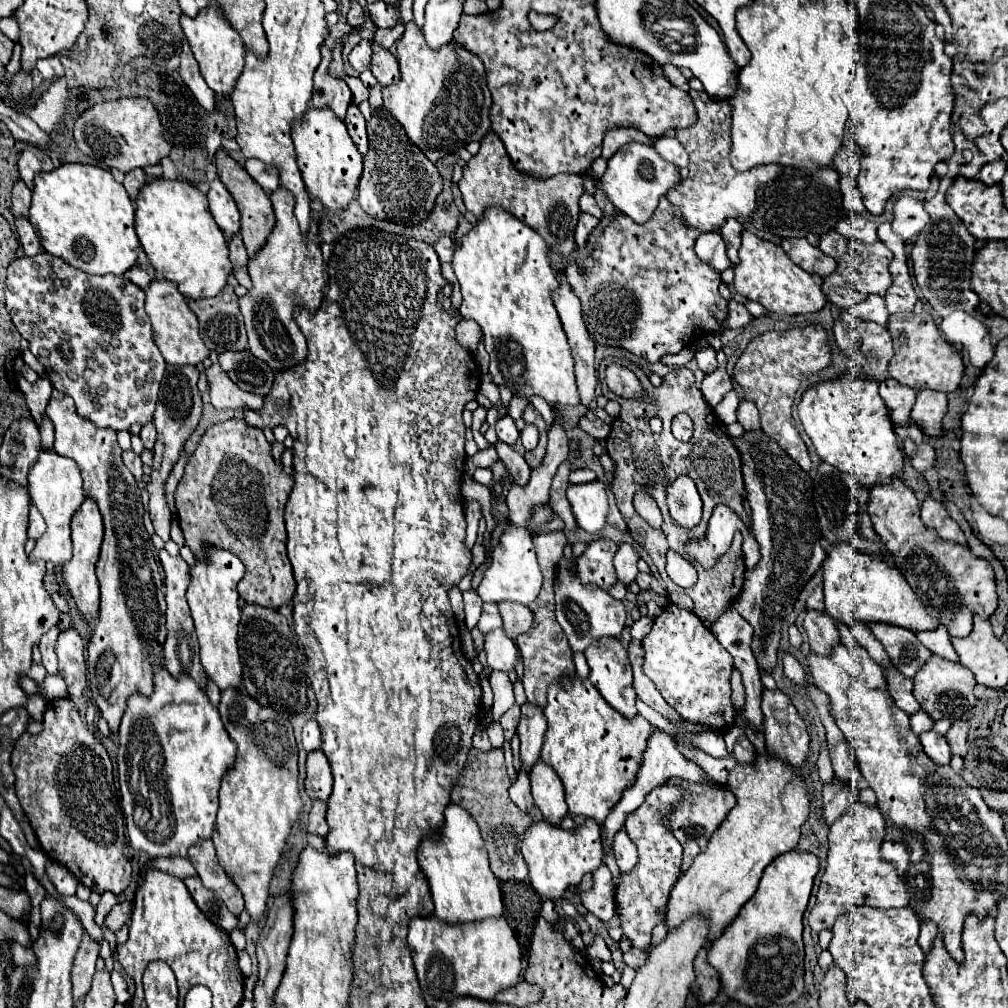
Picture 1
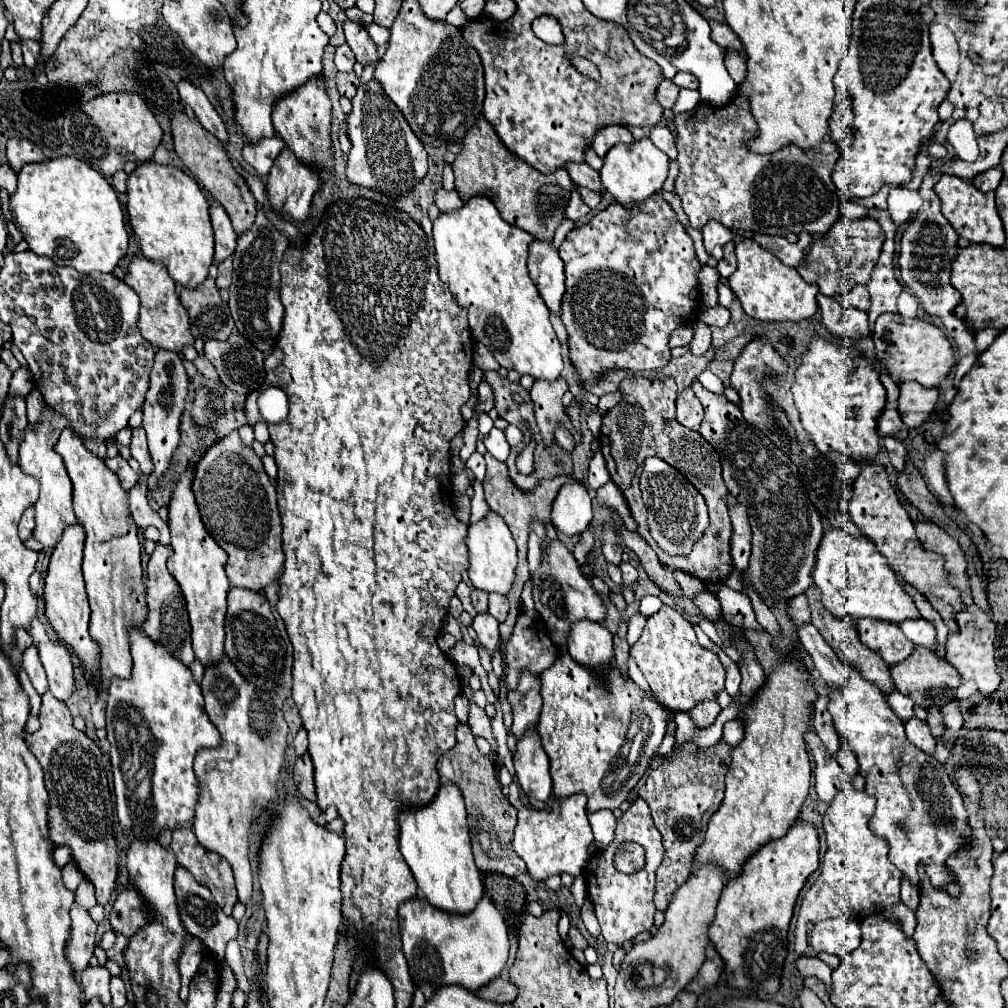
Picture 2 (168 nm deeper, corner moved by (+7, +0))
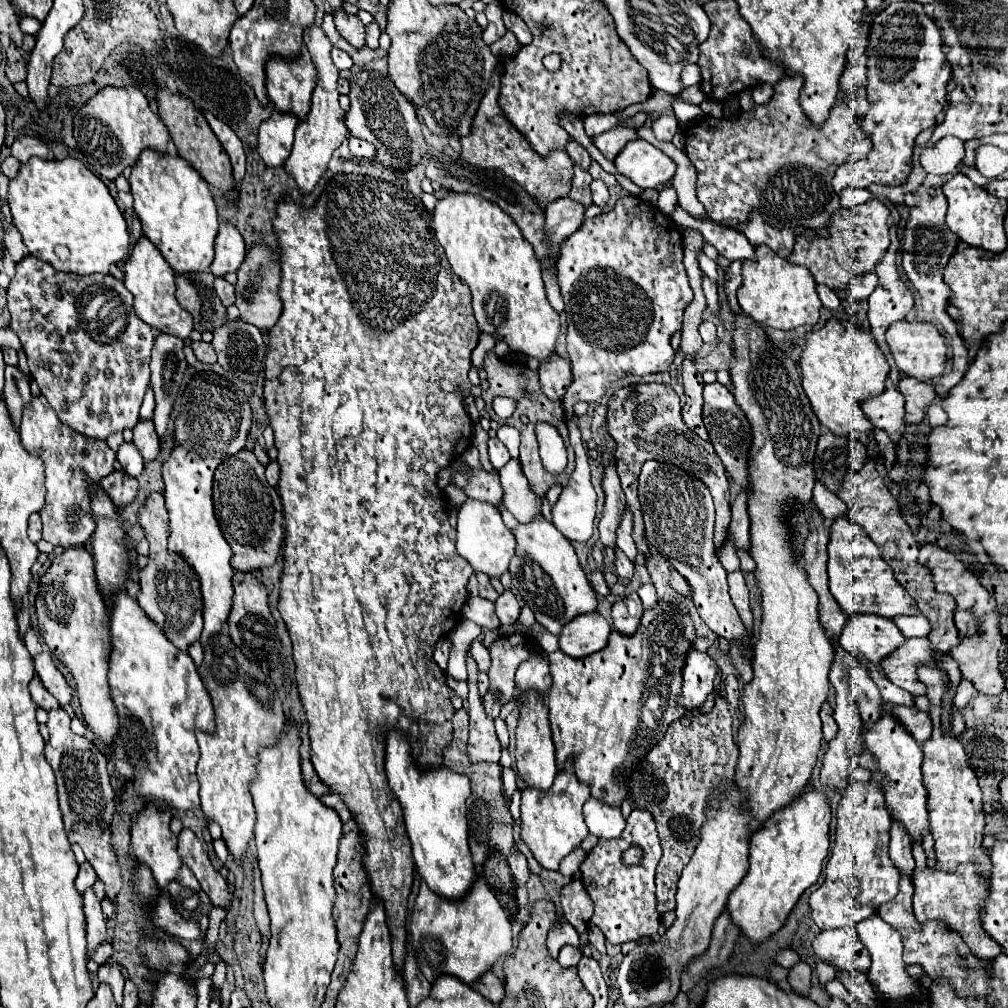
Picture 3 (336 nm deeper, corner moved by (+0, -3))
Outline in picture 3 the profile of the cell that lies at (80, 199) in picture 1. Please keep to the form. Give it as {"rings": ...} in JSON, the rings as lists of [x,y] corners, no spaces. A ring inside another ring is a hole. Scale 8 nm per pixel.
{"rings":[[[33,156],[29,162],[21,164],[17,178],[9,182],[9,208],[13,224],[21,232],[23,244],[29,248],[31,256],[53,264],[55,270],[73,274],[95,274],[109,272],[111,264],[121,262],[129,254],[129,232],[121,210],[111,198],[107,186],[89,170],[81,160],[41,160]]]}

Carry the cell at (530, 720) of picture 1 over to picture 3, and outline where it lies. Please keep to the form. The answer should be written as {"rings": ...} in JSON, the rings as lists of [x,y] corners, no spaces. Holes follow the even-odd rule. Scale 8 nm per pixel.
{"rings":[[[533,648],[529,652],[529,660],[521,662],[515,674],[515,684],[519,686],[519,692],[527,692],[531,688],[539,690],[543,696],[547,696],[551,688],[551,674],[549,674],[549,658],[547,652],[541,648]]]}

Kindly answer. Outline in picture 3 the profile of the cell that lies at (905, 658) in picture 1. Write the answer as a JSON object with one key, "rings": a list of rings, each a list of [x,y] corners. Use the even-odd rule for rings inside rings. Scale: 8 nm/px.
{"rings":[[[853,614],[847,618],[839,642],[853,656],[863,656],[871,664],[879,664],[887,654],[905,642],[905,636],[889,618]]]}

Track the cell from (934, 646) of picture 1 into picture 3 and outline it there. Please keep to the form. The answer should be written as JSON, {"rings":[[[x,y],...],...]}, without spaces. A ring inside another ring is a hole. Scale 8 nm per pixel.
{"rings":[[[917,614],[917,616],[897,616],[897,618],[893,618],[893,622],[897,624],[897,628],[901,630],[901,634],[905,638],[923,638],[931,630],[931,624],[921,614]]]}

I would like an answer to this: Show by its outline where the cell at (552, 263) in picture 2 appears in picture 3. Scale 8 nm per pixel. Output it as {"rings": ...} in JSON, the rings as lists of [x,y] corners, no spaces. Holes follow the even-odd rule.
{"rings":[[[569,196],[557,198],[559,202],[551,202],[547,206],[547,218],[545,218],[545,230],[547,238],[553,246],[561,246],[561,242],[573,234],[583,224],[585,206],[579,202],[573,202]]]}

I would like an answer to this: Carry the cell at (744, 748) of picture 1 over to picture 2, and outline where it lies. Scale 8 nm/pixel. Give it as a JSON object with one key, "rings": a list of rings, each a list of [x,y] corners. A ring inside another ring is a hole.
{"rings":[[[728,721],[724,725],[724,735],[722,739],[730,745],[730,747],[736,747],[742,739],[744,739],[744,727],[740,721]]]}

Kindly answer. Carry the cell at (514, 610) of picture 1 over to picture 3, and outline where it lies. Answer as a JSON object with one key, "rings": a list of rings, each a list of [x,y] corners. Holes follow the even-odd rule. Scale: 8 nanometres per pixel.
{"rings":[[[503,592],[497,600],[495,600],[495,614],[499,618],[499,622],[503,626],[515,624],[519,618],[519,604],[517,598],[511,592]]]}

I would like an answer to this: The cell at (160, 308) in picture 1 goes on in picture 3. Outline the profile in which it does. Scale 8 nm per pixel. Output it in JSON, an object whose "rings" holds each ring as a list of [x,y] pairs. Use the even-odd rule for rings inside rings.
{"rings":[[[141,236],[129,256],[129,260],[123,264],[123,284],[125,288],[133,294],[135,298],[135,312],[137,316],[147,322],[153,330],[173,334],[177,338],[189,338],[193,330],[193,318],[183,310],[175,298],[175,272],[173,268],[165,262],[161,252],[145,238]]]}

